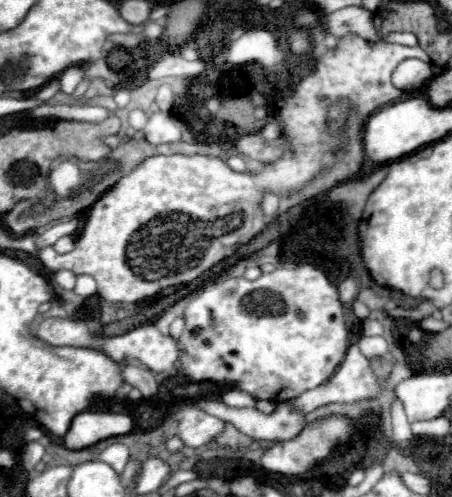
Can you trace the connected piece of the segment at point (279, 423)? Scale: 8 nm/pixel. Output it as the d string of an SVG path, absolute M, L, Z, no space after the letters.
M198 400L198 408L204 408L204 412L234 424L240 432L248 434L254 440L266 440L266 442L280 442L290 440L296 436L304 426L304 414L292 410L286 404L278 404L272 414L262 414L256 408L228 408L218 400Z

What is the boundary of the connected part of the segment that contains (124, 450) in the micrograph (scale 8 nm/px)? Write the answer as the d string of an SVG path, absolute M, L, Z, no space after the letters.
M112 444L106 450L100 452L98 460L104 460L106 464L112 464L112 468L116 468L116 472L122 472L126 462L130 458L130 450L126 444Z

